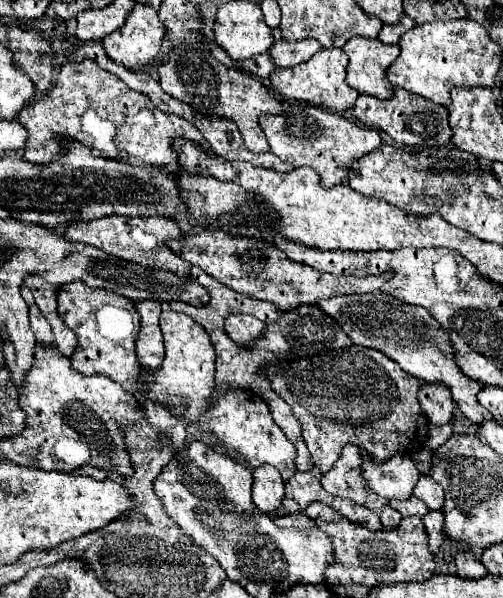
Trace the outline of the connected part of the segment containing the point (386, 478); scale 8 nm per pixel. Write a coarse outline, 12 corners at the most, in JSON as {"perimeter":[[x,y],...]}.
{"perimeter":[[362,451],[362,475],[384,499],[412,497],[420,471],[410,455],[374,465]]}

